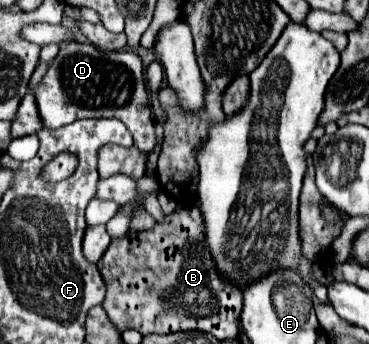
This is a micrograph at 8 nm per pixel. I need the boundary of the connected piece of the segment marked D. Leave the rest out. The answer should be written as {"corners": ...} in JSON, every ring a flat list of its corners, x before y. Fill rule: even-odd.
{"corners":[[68,42,50,62,42,82,30,92,36,98,44,128,60,128,80,118,116,118,126,124,138,150,150,152,154,148,144,68,132,52,104,52,88,42]]}

